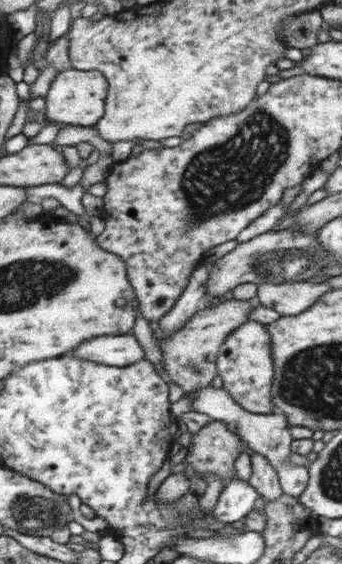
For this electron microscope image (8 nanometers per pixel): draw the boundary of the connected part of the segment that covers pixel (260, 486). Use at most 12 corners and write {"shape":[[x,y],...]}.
{"shape":[[250,453],[246,483],[267,501],[281,495],[277,473],[265,457]]}

